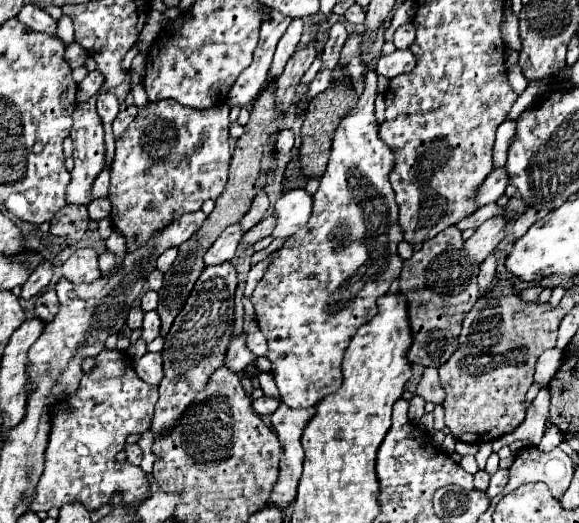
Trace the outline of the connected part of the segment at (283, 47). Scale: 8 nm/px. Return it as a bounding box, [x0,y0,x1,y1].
[270,18,304,78]

